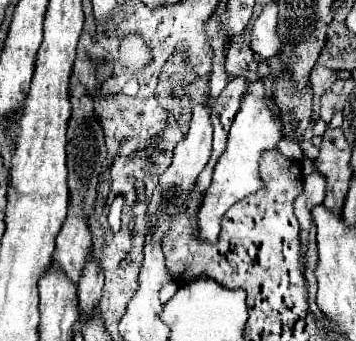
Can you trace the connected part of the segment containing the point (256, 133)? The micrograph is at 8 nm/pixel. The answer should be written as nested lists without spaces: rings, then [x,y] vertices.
[[[256,80],[250,82],[248,90],[244,92],[240,110],[234,116],[234,122],[230,126],[228,132],[228,140],[226,140],[226,150],[224,154],[218,158],[216,166],[214,166],[214,176],[212,176],[212,186],[206,190],[204,198],[202,198],[202,206],[198,210],[198,236],[212,244],[218,242],[218,232],[220,232],[220,220],[224,216],[224,212],[234,206],[238,200],[246,198],[248,194],[254,194],[262,188],[262,180],[258,176],[258,162],[260,156],[268,150],[274,150],[278,140],[282,138],[282,124],[280,124],[280,116],[276,110],[270,108],[270,98],[266,94],[264,82]]]

